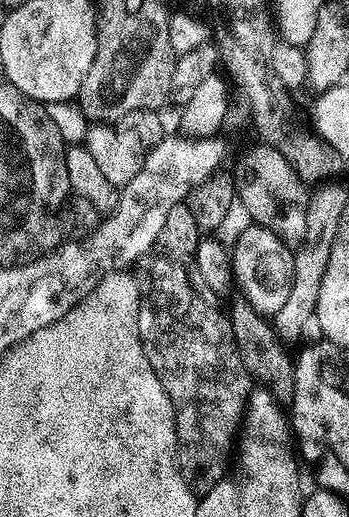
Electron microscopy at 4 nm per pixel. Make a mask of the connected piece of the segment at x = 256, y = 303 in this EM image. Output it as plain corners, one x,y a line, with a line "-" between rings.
251,226
245,229
245,233
241,233
241,237
237,237
237,241
230,248
231,268
235,274
235,287
240,291
242,298
249,301
249,305
253,309
259,311
264,317
274,317
275,314
285,305
285,301
289,298
289,288
293,285
293,257
294,250
288,247
286,243
281,241
281,237
277,237
277,233
273,233
264,227

